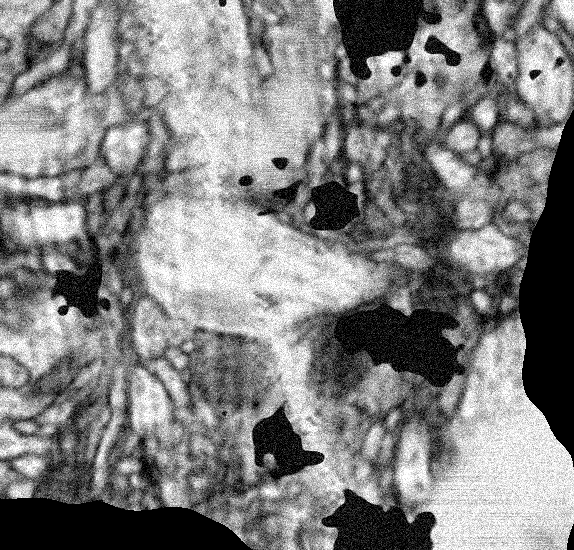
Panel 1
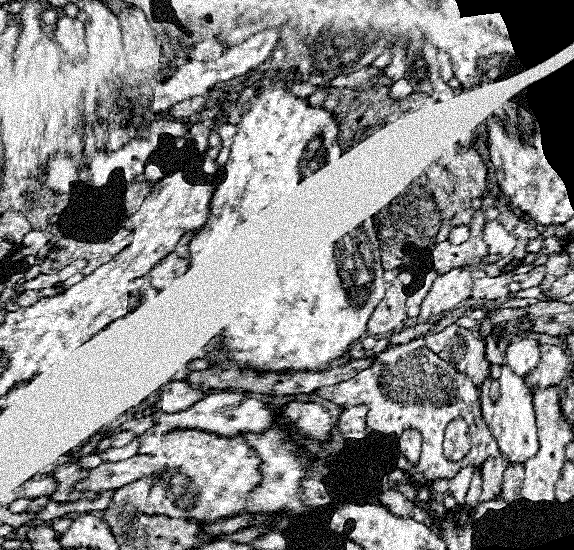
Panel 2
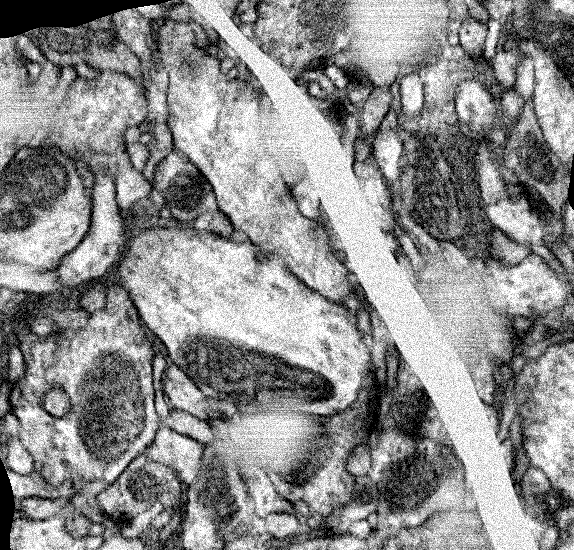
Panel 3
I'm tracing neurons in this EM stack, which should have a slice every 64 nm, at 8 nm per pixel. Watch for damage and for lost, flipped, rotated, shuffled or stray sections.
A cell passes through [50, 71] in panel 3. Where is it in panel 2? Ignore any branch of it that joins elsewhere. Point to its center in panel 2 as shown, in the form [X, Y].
[90, 529]

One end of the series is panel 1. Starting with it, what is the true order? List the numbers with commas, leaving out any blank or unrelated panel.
1, 2, 3

